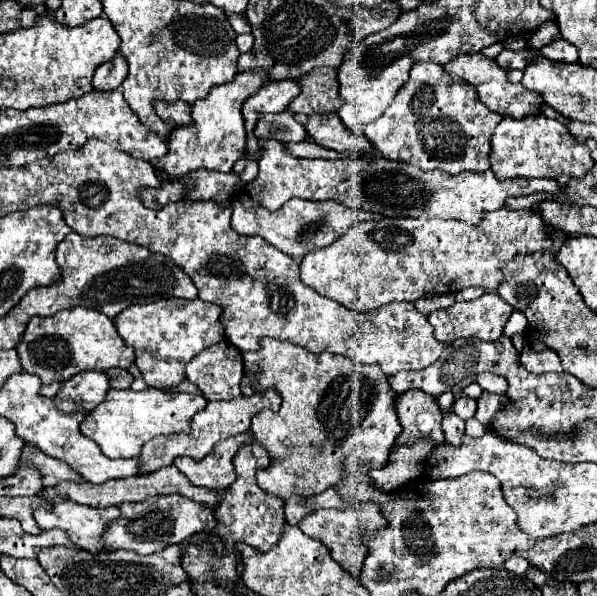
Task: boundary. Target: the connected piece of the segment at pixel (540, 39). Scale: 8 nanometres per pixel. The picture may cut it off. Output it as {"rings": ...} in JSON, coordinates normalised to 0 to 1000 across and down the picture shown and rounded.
{"rings":[[[913,35],[913,39],[906,39],[906,42],[889,55],[889,62],[883,65],[883,76],[903,82],[903,79],[920,76],[920,72],[923,72],[926,65],[933,65],[933,62],[936,62],[933,39],[930,39],[930,35]]]}

